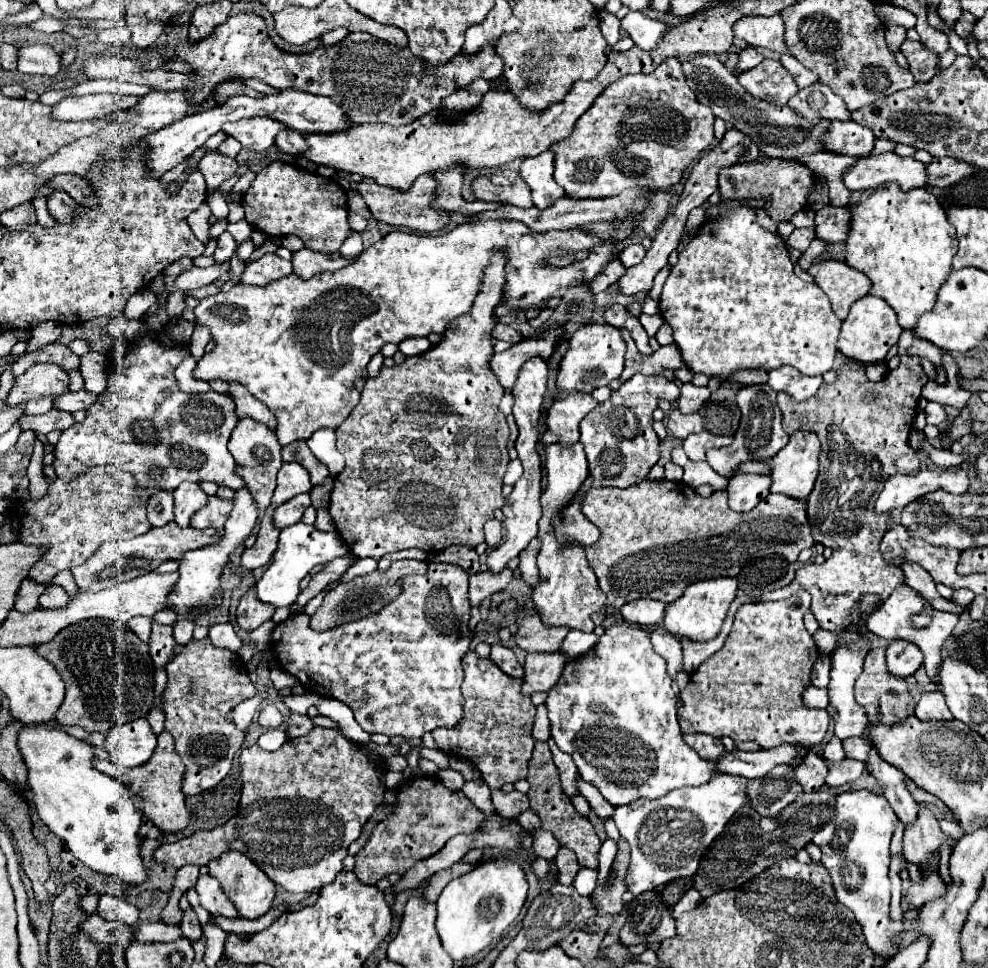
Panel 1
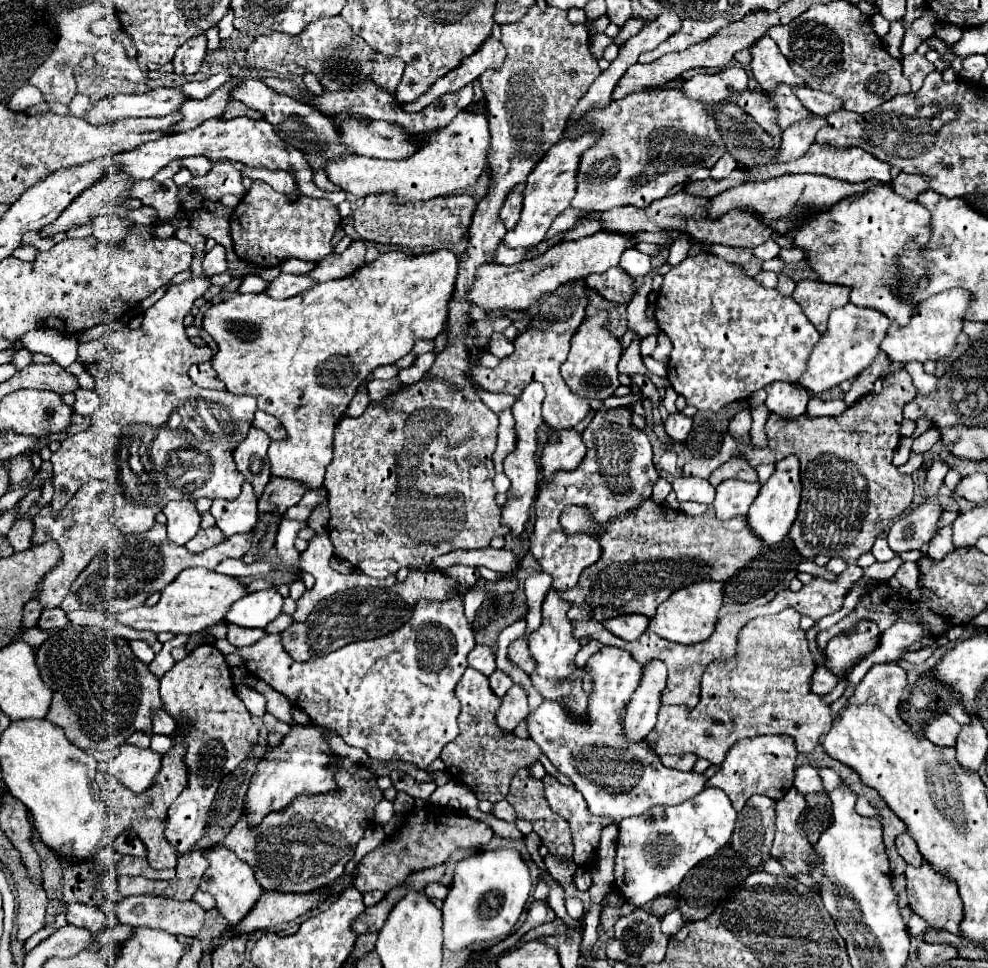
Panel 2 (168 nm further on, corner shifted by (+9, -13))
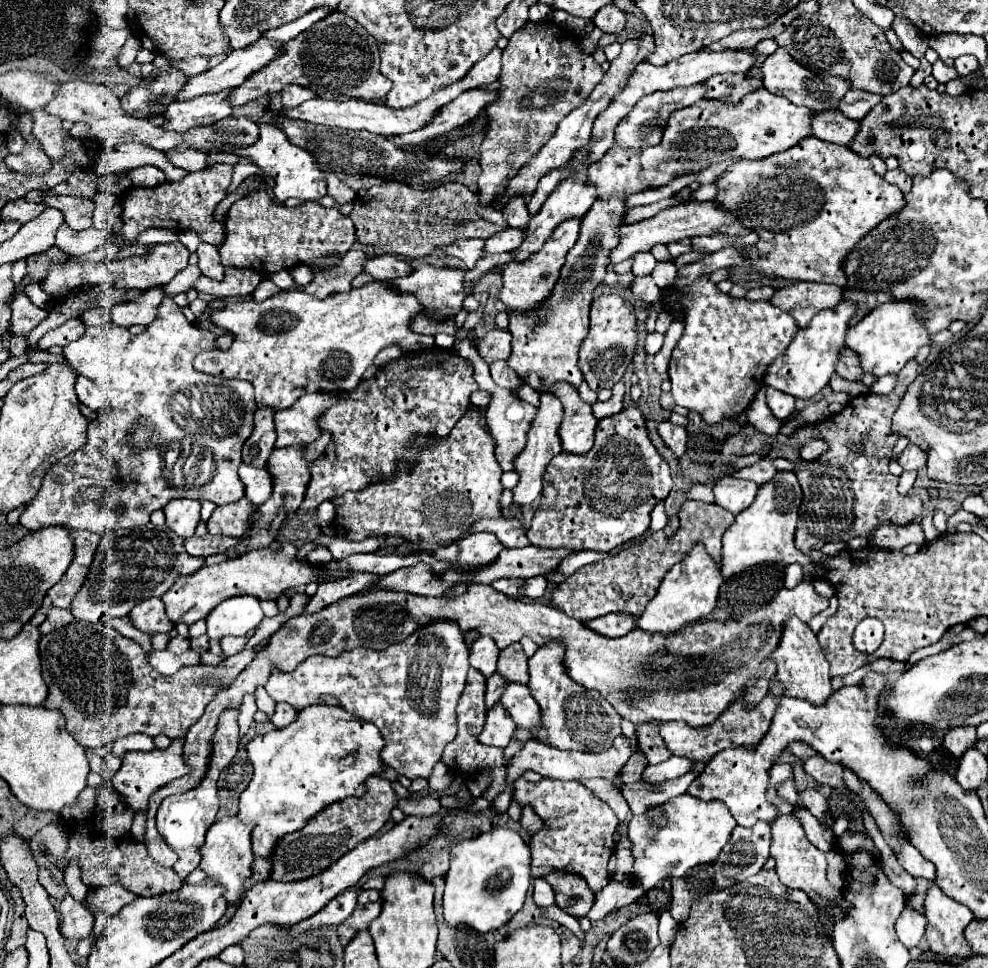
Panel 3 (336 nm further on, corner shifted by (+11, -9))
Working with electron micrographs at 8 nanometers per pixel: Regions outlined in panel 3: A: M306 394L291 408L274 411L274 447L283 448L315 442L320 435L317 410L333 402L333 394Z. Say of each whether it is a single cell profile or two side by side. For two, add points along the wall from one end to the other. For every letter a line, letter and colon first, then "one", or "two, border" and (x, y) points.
A: one

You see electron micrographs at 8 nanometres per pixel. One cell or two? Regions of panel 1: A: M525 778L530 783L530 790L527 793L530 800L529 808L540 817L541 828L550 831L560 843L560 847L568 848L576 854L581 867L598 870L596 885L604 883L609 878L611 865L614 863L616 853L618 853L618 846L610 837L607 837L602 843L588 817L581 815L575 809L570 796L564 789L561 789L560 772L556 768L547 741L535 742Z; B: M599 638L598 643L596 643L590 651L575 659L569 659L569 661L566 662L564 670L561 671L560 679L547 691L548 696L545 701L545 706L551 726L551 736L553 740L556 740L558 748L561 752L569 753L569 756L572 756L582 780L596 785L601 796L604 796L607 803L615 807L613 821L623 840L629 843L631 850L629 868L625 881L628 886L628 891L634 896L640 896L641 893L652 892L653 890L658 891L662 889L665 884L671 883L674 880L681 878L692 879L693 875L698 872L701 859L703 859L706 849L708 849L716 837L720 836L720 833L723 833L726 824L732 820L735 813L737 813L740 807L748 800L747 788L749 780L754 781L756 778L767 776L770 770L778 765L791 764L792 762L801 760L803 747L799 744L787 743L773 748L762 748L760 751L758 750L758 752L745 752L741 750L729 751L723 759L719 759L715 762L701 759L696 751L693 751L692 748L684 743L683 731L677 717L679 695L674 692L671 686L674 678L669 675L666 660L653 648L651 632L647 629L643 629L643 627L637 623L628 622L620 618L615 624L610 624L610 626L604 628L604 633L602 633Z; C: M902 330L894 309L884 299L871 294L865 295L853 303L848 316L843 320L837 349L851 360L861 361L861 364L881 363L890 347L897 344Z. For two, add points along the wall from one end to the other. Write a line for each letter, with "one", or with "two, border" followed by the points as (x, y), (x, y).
A: two, border (602, 843), (597, 851), (598, 869)
B: two, border (749, 779), (715, 770), (704, 784), (673, 788), (655, 799), (641, 798), (615, 807)
C: one

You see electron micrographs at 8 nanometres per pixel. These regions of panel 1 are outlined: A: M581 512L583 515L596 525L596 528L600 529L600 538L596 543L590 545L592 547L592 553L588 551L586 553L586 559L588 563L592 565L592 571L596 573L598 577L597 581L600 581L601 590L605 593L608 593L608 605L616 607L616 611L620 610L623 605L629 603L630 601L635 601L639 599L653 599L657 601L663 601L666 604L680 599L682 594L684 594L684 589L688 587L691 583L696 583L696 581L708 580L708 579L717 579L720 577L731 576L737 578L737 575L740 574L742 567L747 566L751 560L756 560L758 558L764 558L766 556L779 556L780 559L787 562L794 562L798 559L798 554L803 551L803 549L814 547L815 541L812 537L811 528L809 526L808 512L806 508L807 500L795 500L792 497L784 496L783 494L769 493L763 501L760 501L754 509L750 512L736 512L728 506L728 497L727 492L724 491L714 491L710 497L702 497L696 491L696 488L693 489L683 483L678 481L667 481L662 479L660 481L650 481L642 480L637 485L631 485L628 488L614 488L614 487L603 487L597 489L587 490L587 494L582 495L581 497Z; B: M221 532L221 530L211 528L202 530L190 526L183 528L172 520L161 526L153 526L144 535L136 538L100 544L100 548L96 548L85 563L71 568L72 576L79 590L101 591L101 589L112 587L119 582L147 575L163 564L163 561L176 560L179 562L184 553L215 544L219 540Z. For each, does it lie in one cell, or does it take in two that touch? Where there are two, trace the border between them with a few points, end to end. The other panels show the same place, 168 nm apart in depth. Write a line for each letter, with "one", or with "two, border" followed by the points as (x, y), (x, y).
A: one
B: one

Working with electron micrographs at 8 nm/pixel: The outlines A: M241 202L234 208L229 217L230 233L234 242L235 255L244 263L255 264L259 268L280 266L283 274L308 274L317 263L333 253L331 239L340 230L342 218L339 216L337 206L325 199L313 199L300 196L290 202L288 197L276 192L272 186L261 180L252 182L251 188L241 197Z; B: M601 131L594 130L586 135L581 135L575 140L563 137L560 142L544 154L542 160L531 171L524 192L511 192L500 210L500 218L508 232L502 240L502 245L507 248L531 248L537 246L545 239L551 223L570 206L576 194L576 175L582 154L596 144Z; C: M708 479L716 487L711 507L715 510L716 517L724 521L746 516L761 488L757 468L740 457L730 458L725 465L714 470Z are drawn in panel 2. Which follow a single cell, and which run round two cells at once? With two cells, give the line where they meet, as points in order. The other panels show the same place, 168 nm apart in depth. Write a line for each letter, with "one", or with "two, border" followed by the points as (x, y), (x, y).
A: two, border (316, 263), (310, 259), (304, 260), (297, 257), (289, 257), (278, 265)
B: two, border (522, 193), (523, 199), (518, 222), (508, 231)
C: two, border (757, 483), (727, 478), (715, 486)

